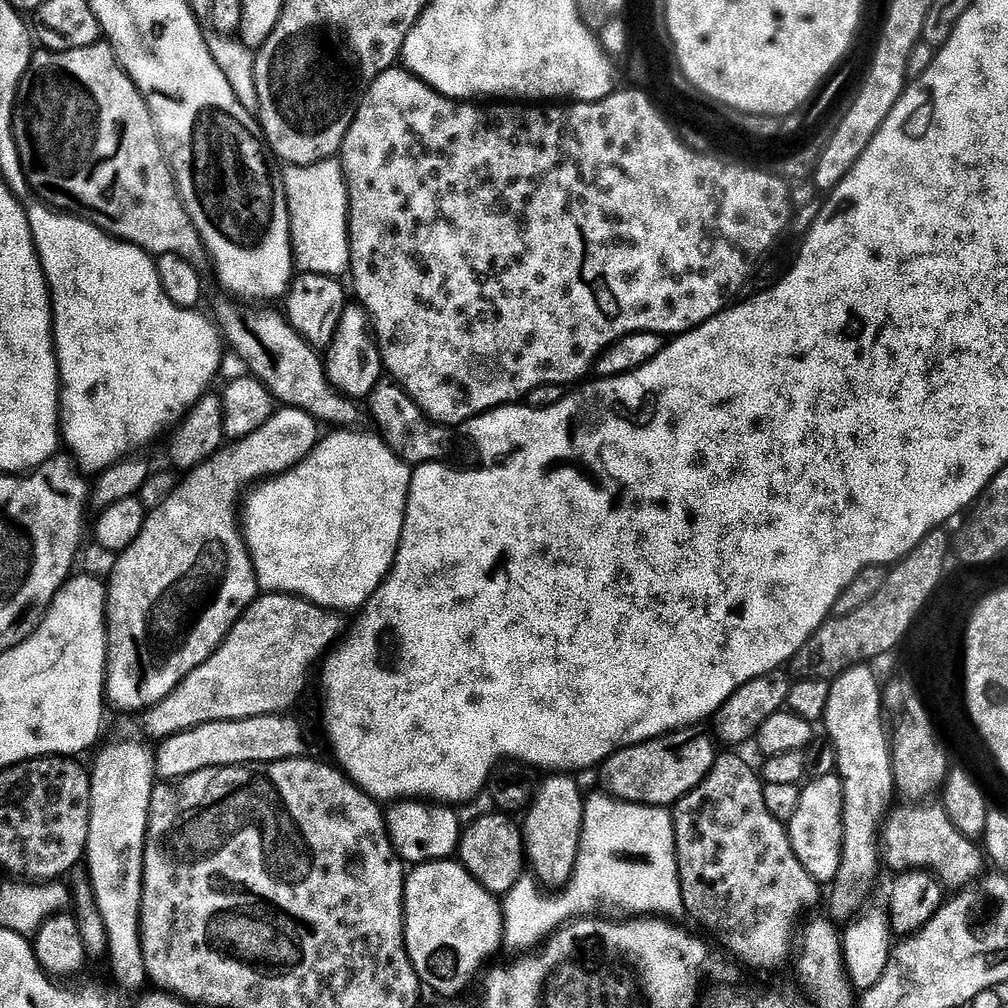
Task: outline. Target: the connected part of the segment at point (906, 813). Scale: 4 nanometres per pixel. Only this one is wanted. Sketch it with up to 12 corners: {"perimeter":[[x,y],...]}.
{"perimeter":[[939,803],[898,804],[878,836],[893,873],[931,870],[952,890],[985,853]]}

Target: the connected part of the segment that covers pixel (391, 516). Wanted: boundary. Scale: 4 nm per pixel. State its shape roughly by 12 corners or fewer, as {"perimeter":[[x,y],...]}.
{"perimeter":[[336,430],[242,504],[257,585],[360,610],[413,469]]}

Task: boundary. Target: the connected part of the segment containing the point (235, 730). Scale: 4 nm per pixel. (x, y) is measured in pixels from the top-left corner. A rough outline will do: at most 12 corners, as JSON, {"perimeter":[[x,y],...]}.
{"perimeter":[[292,714],[210,722],[155,749],[157,777],[309,755]]}

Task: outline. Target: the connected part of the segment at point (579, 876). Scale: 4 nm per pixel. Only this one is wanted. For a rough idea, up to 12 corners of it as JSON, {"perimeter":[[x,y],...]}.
{"perimeter":[[611,794],[584,801],[572,878],[543,896],[525,874],[504,932],[539,945],[617,904],[685,915],[673,813]]}

